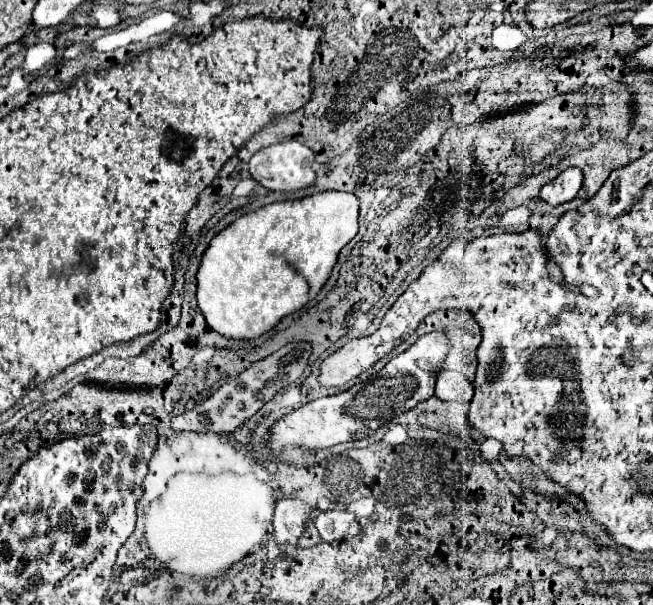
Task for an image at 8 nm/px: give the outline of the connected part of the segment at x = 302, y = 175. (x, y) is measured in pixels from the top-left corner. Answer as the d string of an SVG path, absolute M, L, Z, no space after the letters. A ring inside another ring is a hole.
M280 142L280 144L270 144L262 150L258 150L252 160L250 160L250 174L256 182L260 182L264 188L274 190L274 192L294 192L300 188L310 186L316 180L316 156L314 152L296 142Z

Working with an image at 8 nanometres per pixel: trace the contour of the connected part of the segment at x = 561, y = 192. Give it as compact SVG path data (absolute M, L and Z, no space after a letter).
M568 168L562 174L558 174L552 182L542 186L540 198L548 202L550 206L558 206L558 204L574 200L580 188L582 188L582 170Z

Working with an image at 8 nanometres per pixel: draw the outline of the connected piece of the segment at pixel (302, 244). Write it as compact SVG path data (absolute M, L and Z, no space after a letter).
M326 190L296 200L274 202L236 218L228 228L212 238L196 274L198 308L202 310L208 326L226 338L252 340L274 328L284 316L300 310L320 292L340 250L358 234L358 212L360 200L354 194Z

